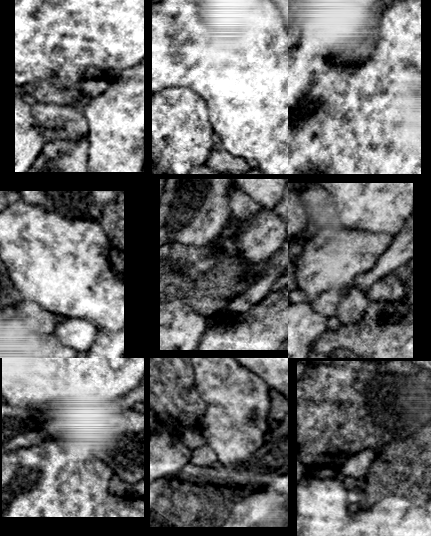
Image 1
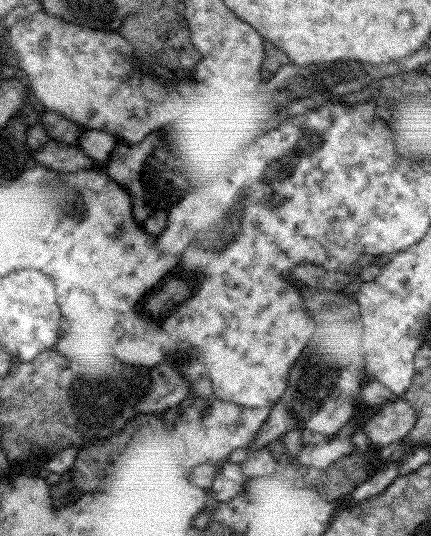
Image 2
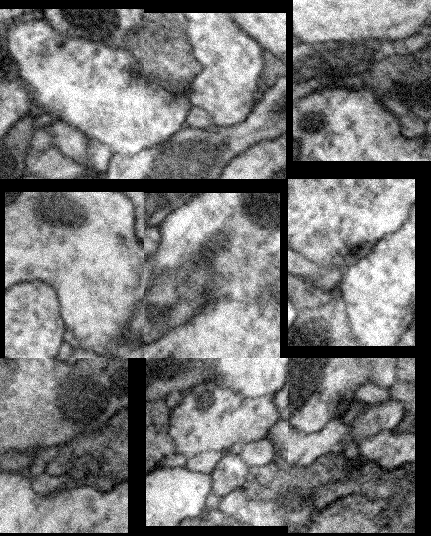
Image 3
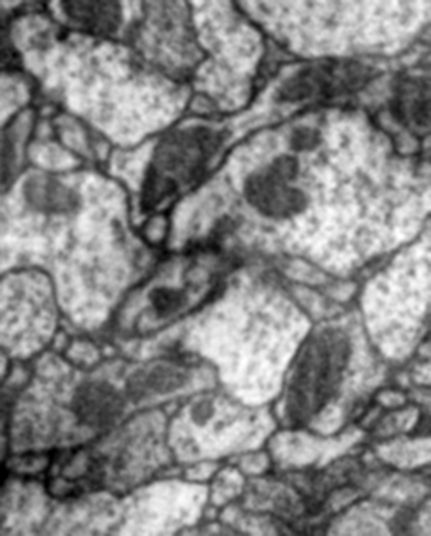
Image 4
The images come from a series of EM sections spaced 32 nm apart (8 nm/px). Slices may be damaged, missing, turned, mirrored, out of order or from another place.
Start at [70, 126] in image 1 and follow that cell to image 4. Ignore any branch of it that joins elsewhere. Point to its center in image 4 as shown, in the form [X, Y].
[306, 298]

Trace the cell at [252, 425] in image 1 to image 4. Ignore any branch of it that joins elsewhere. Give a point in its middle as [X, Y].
[235, 48]

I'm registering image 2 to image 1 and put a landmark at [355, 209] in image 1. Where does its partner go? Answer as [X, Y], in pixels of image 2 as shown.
[230, 384]

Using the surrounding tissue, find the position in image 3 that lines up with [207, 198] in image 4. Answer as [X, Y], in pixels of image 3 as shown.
[200, 212]

